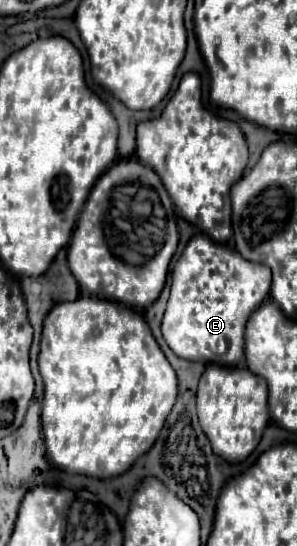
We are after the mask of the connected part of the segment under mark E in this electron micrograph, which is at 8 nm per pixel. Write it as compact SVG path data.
M206 234L190 238L172 270L170 300L162 320L166 344L186 360L202 360L220 366L236 366L244 358L246 318L270 292L270 268L250 262L236 248L214 242Z

